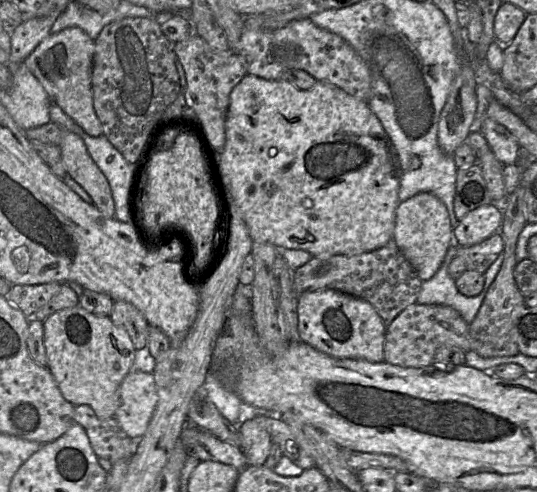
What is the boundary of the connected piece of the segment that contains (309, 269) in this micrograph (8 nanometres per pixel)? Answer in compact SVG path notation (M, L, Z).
M393 241L358 255L312 257L295 269L294 288L297 297L305 292L335 290L369 302L387 328L405 308L416 303L422 281Z

